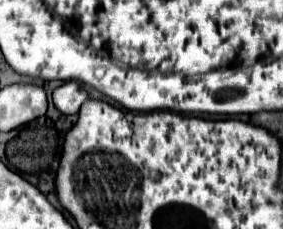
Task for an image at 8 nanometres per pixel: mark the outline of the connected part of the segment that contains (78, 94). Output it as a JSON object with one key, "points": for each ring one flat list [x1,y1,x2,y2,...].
{"points":[[75,81,63,83,53,91,53,103,63,115,75,115,81,109,85,99,89,99,87,89]]}

